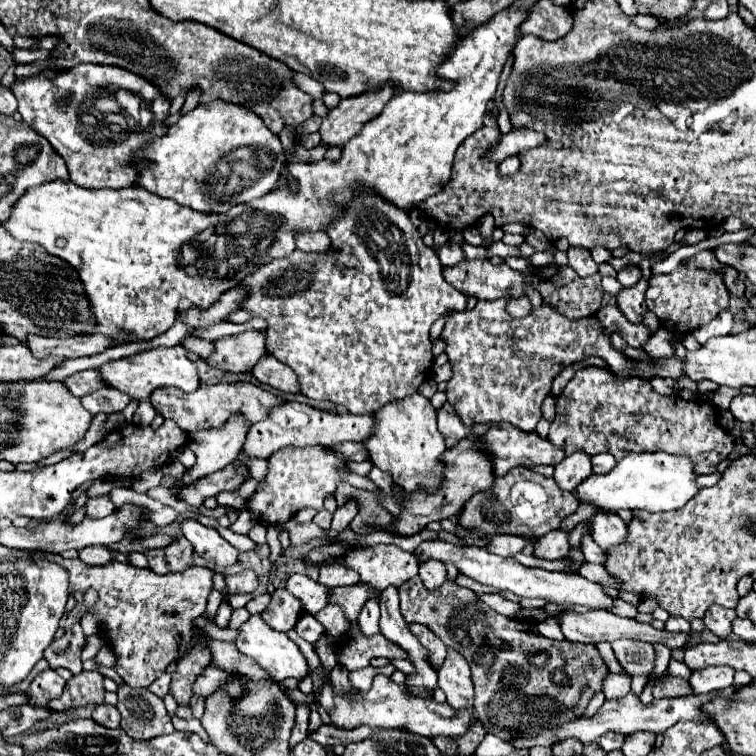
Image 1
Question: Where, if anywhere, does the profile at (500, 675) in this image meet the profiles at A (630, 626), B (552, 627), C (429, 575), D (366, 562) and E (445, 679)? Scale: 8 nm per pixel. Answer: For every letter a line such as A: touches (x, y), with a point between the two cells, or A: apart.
A: touches (580, 641)
B: touches (548, 636)
C: touches (426, 587)
D: touches (408, 579)
E: touches (470, 672)

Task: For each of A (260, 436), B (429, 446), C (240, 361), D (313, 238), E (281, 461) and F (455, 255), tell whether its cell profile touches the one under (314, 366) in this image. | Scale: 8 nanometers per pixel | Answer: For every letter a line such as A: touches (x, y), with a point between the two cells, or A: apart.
A: touches (360, 413)
B: touches (395, 399)
C: touches (266, 342)
D: touches (320, 254)
E: apart
F: touches (437, 253)

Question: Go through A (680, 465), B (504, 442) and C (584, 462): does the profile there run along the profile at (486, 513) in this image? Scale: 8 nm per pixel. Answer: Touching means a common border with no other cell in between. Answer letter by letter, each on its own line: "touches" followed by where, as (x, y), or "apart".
A: touches (576, 497)
B: touches (513, 468)
C: touches (561, 487)

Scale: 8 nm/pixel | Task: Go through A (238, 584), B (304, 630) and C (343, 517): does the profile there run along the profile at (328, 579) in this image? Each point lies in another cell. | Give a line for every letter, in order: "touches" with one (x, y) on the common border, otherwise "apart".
A: apart
B: apart
C: apart

